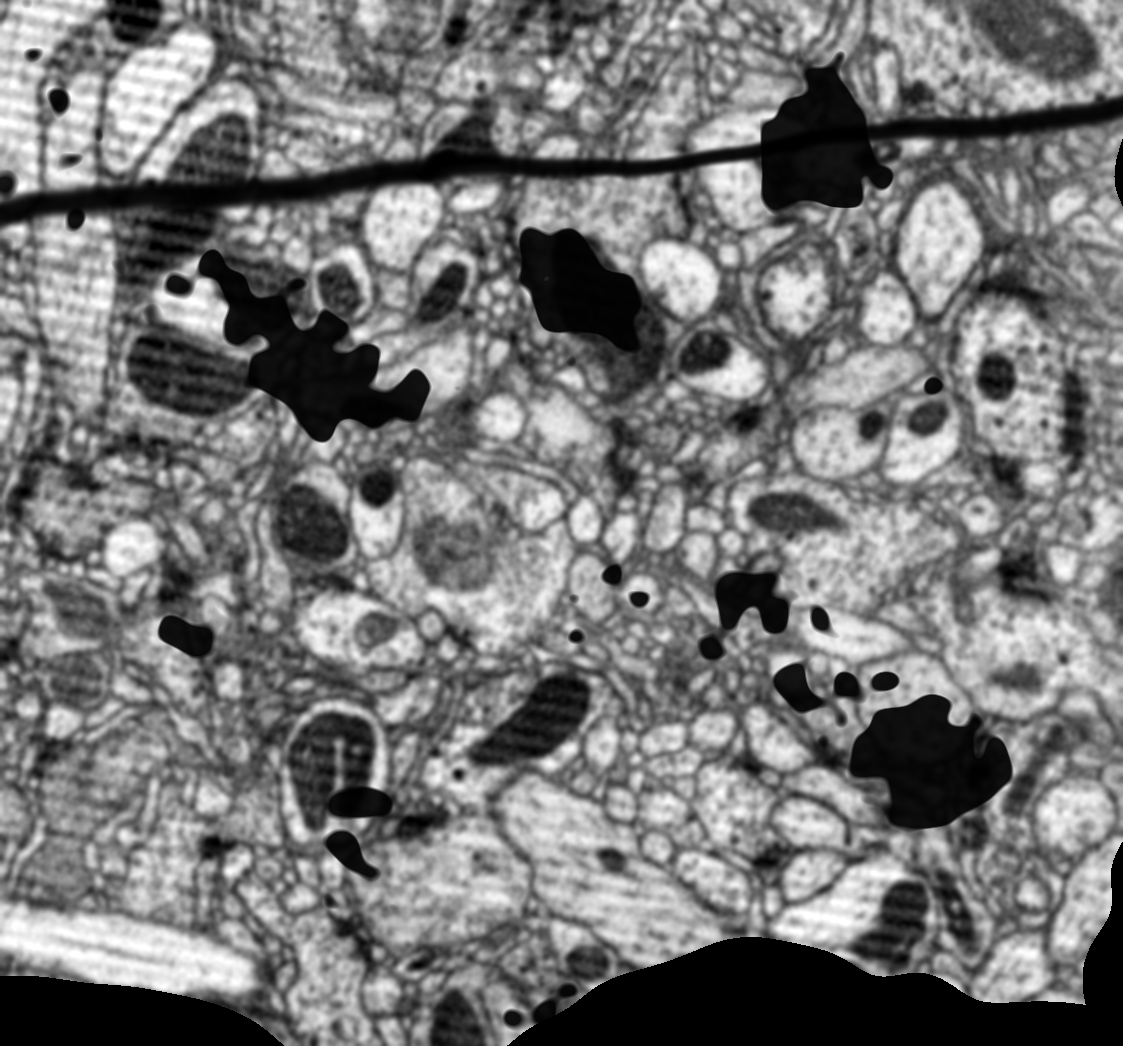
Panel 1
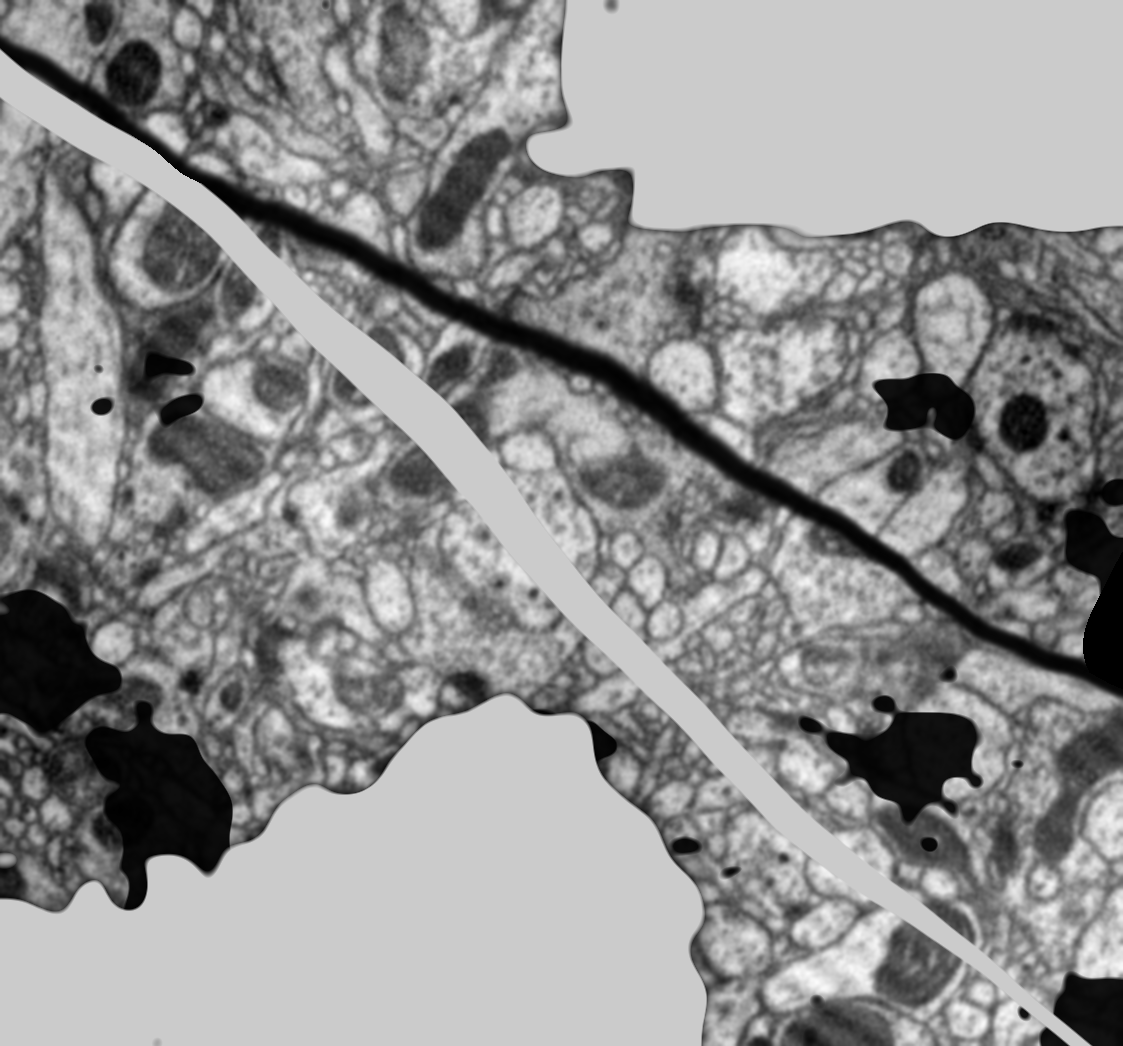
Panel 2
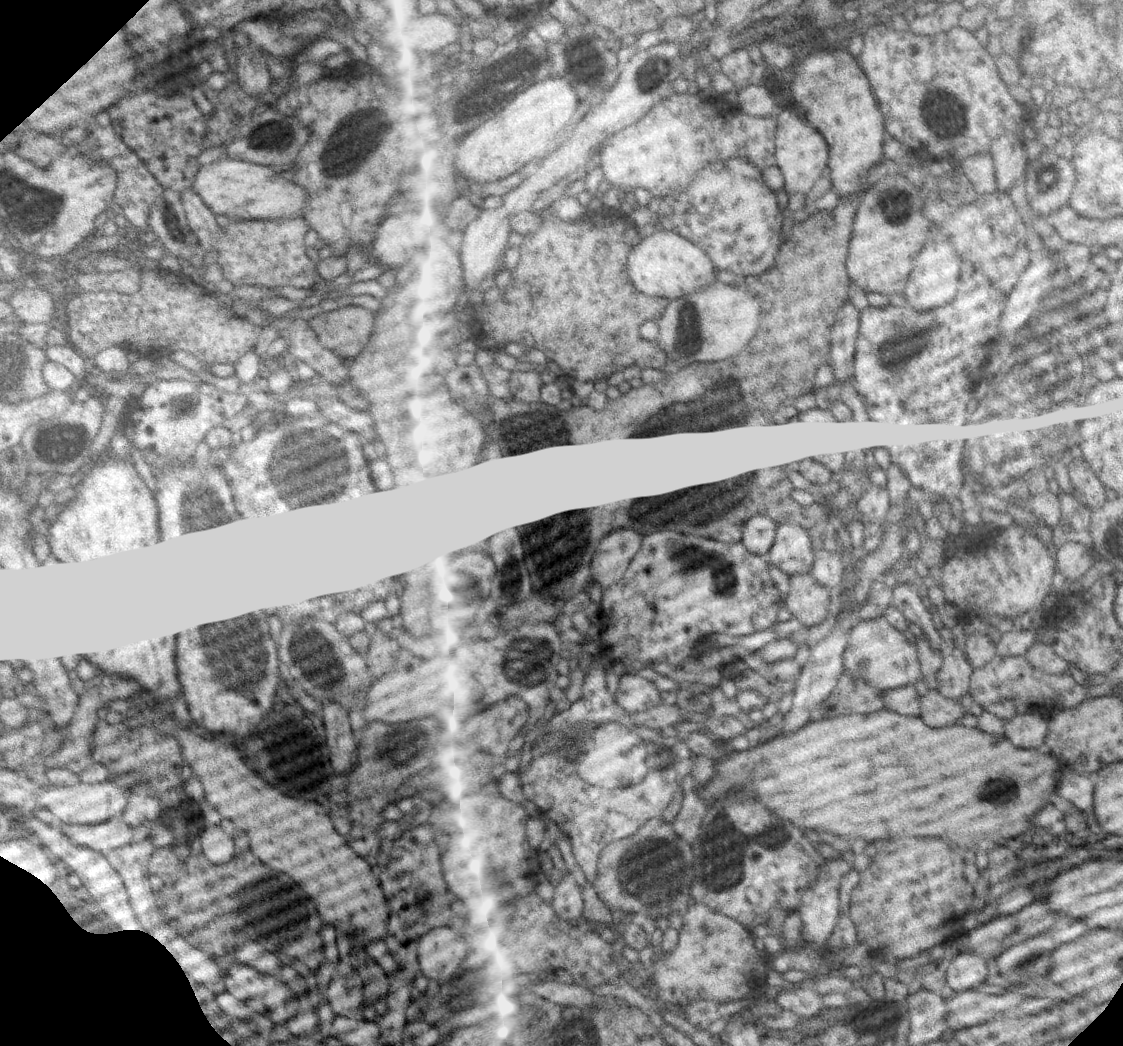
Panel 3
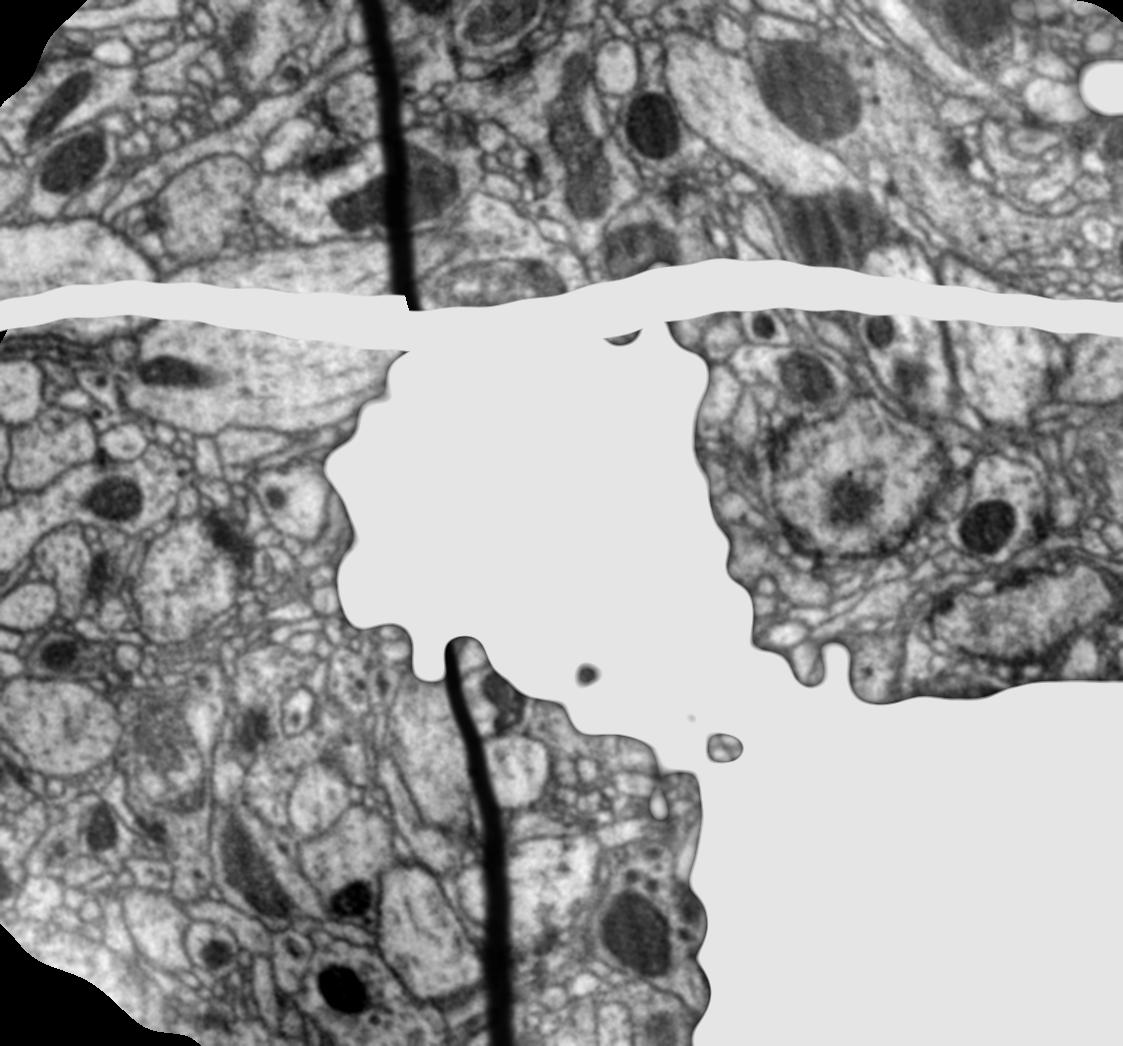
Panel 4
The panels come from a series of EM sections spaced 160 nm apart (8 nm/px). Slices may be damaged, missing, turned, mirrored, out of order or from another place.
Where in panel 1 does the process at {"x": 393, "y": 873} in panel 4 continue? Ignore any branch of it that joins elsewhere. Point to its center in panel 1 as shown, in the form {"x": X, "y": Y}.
{"x": 938, "y": 242}

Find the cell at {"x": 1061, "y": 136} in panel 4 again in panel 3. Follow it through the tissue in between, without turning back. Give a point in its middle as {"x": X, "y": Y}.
{"x": 104, "y": 837}

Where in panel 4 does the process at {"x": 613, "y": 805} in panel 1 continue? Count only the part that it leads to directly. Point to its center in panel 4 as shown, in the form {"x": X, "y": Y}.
{"x": 235, "y": 446}

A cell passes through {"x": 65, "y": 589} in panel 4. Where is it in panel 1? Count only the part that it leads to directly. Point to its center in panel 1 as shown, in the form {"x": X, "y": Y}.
{"x": 736, "y": 809}

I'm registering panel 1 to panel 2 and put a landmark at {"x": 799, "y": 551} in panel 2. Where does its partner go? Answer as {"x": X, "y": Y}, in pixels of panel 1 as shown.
{"x": 757, "y": 531}

